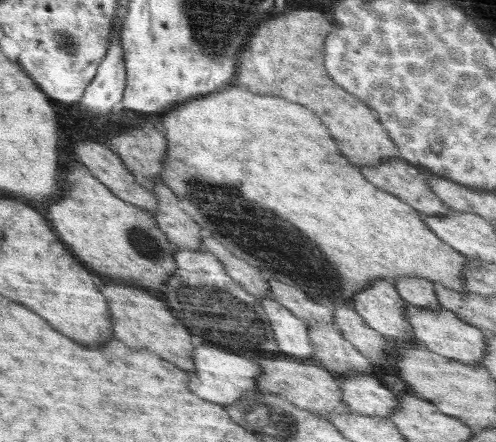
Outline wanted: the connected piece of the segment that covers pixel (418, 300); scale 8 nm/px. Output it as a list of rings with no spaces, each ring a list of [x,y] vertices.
[[[398,277],[391,282],[402,299],[424,309],[441,309],[434,283],[422,277]]]

